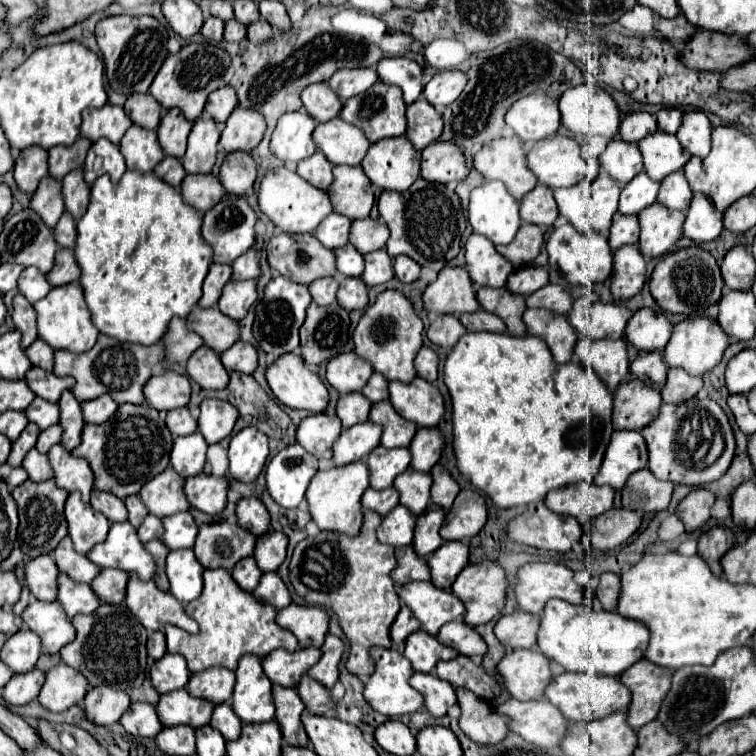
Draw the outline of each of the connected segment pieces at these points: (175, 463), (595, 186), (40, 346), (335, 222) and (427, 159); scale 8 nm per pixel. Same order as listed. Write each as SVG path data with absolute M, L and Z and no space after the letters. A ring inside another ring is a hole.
M193 432L189 436L179 436L173 442L169 464L181 478L191 478L203 472L205 452L207 452L207 442L199 432Z
M599 174L591 184L579 182L573 188L559 190L559 206L557 208L559 208L559 214L565 216L569 220L569 224L573 224L579 232L589 234L591 230L595 230L597 234L607 236L611 218L617 212L619 192L621 192L621 186L609 174Z
M37 338L29 348L25 348L25 354L33 366L39 366L43 370L53 370L53 348L47 346L47 342Z
M333 212L333 214L329 214L329 218L325 218L317 226L315 236L317 236L317 240L323 246L335 250L335 248L347 244L347 240L349 240L349 228L351 228L351 220L347 220L345 216Z
M433 142L423 150L421 176L429 182L451 182L467 176L463 152L453 142Z

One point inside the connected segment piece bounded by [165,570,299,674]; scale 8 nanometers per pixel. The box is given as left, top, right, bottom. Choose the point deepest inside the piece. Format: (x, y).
(232, 623)

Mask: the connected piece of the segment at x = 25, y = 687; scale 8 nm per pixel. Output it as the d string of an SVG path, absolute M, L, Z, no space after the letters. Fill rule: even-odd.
M33 668L29 674L19 674L19 676L13 676L7 686L3 688L1 696L7 704L13 704L13 706L23 706L23 704L29 704L31 700L35 700L39 696L39 690L45 682L45 674L37 668Z

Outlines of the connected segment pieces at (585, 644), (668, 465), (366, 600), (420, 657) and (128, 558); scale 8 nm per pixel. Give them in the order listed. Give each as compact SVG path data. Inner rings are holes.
M553 598L539 616L537 646L549 660L565 668L565 672L587 672L603 676L619 676L639 658L643 658L649 644L649 630L645 624L623 618L617 612L593 610L585 604L573 606Z
M691 398L683 404L663 404L659 410L659 418L651 422L651 426L641 430L647 452L649 452L649 470L663 480L669 480L673 484L687 484L687 486L701 486L719 480L733 456L735 456L735 438L731 424L721 410L717 402L711 398ZM715 442L721 442L721 454L719 456L707 456L711 446Z
M365 510L363 516L359 536L351 538L337 532L319 532L315 538L305 538L295 546L289 564L289 580L295 592L305 602L327 608L337 616L339 626L351 644L345 668L355 676L373 674L375 662L369 656L371 646L391 648L389 628L401 608L401 600L389 576L395 568L393 546L381 544L375 536L381 516L371 510Z
M417 630L405 640L403 656L411 660L415 672L431 672L439 660L451 660L457 656L457 652L449 646L443 646L435 636Z
M115 522L105 538L105 542L95 544L87 552L87 558L99 568L119 568L125 572L135 572L141 580L151 580L155 572L155 562L145 546L137 538L137 530L129 522Z

